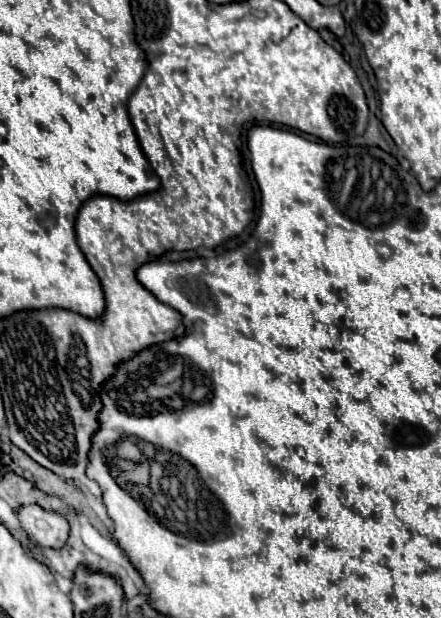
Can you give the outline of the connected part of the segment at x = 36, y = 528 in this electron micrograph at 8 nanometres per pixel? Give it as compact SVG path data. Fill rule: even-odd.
M28 503L16 509L16 517L30 541L38 547L62 549L66 545L70 535L70 523L62 513L48 511L38 503Z

